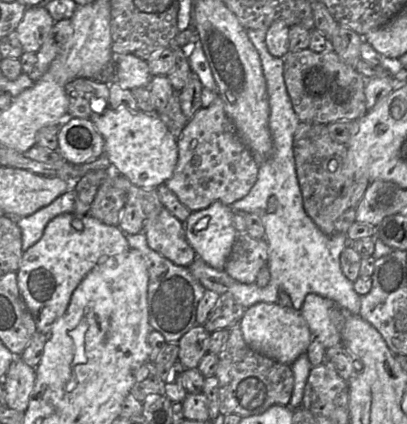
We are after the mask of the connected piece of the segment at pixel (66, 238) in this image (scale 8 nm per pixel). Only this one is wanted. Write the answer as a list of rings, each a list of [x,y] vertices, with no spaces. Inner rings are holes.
[[[64,213],[53,218],[47,224],[41,239],[24,251],[16,272],[20,294],[34,318],[37,332],[44,335],[51,332],[54,323],[67,311],[76,288],[97,264],[129,250],[126,236],[119,227],[107,225],[89,214]]]

